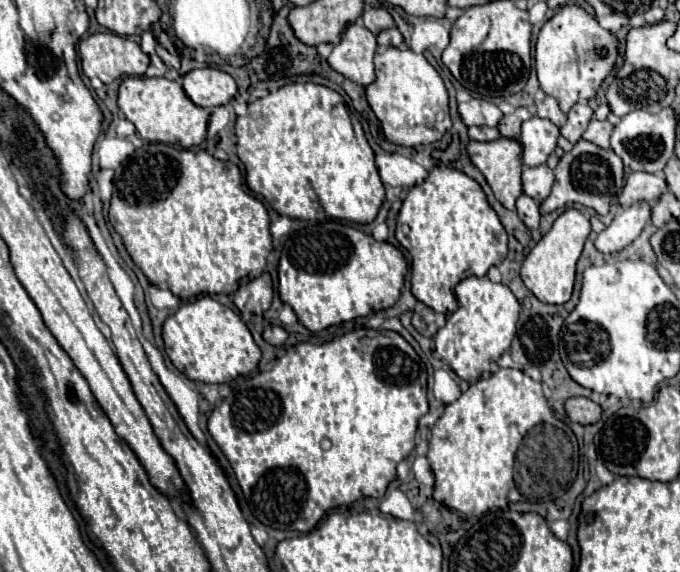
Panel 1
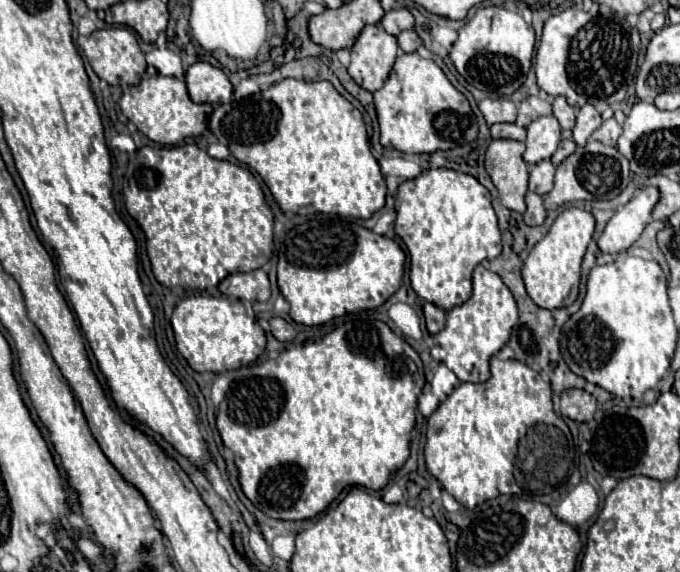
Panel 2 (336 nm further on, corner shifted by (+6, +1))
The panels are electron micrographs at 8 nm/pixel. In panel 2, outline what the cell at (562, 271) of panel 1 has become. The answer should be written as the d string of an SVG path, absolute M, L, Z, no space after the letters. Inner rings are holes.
M569 207L555 219L549 233L531 249L531 253L523 263L521 273L523 273L527 293L535 305L543 309L557 309L575 301L573 297L581 281L583 255L587 251L593 231L595 231L593 215L585 209Z

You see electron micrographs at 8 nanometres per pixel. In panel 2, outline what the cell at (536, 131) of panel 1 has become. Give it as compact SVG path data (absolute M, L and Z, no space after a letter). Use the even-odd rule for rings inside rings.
M553 115L537 117L527 127L527 141L525 141L527 151L525 151L523 159L529 165L535 165L543 159L551 159L551 155L557 151L559 141L561 141L561 127L559 127L557 119L553 119Z

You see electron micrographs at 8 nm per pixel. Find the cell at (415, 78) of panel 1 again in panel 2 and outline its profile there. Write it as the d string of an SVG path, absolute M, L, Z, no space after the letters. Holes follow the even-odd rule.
M417 53L399 55L389 79L373 95L383 147L409 155L433 153L473 143L479 135L477 117L471 111L467 97L451 85L435 61L423 59Z

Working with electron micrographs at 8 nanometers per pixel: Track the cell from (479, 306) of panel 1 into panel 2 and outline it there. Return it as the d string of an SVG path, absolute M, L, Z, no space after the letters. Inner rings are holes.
M483 265L473 271L473 295L463 305L447 311L447 325L443 331L433 335L431 357L445 363L461 381L481 383L489 379L489 359L495 355L511 335L517 323L517 303L511 291L505 287L501 277Z

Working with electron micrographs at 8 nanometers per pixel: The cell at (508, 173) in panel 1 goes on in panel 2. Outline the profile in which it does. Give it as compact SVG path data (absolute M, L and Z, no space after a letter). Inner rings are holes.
M495 139L485 153L485 169L499 191L501 203L517 213L525 211L525 193L529 171L523 161L525 143Z

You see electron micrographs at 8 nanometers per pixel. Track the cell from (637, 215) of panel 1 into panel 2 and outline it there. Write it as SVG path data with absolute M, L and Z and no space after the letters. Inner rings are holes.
M645 187L627 205L619 207L597 241L599 249L603 253L619 253L629 249L639 239L645 225L651 221L651 211L659 197L661 193L657 187Z

